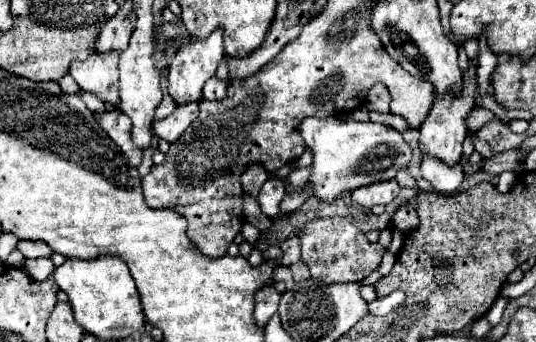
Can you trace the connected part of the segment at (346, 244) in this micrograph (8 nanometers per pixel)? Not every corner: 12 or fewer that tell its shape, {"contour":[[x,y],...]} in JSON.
{"contour":[[345,217],[297,233],[311,277],[361,283],[377,271],[377,243]]}

